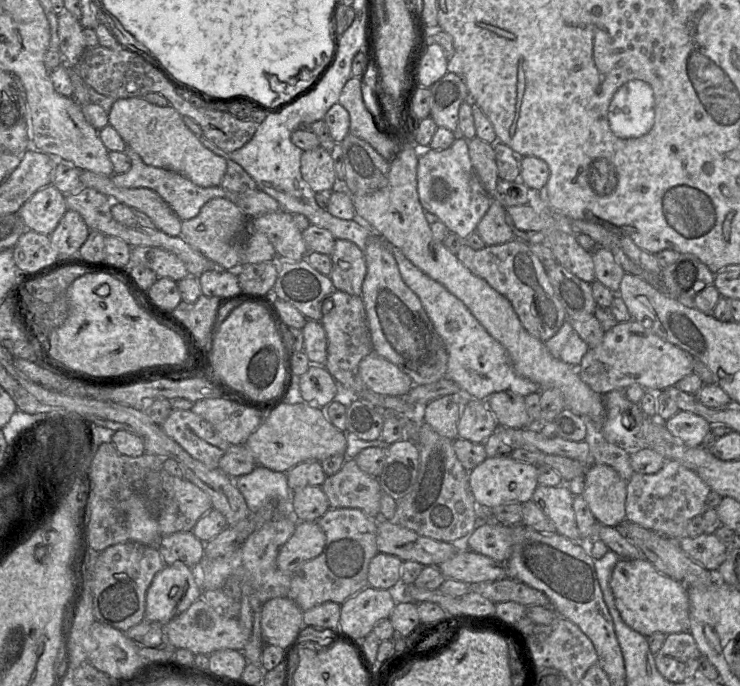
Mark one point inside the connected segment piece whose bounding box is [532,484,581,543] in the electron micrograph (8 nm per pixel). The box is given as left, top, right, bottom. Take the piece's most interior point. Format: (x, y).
(556, 502)

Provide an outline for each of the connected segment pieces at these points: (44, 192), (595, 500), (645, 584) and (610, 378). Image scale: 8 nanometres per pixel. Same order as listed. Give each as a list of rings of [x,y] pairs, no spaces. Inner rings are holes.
[[[48,185],[34,193],[16,212],[27,230],[50,235],[66,213],[66,195]]]
[[[594,464],[584,474],[581,494],[596,521],[604,526],[619,526],[626,520],[627,483],[610,466]]]
[[[621,558],[611,579],[615,605],[624,623],[648,637],[656,632],[666,635],[689,631],[689,598],[686,586],[660,573],[647,559]]]
[[[635,320],[621,322],[605,332],[602,342],[583,356],[578,368],[580,378],[593,391],[606,394],[639,384],[647,391],[661,392],[675,386],[693,373],[694,357],[666,341]]]

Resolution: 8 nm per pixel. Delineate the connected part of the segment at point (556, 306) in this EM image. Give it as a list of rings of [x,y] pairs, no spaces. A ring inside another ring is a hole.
[[[512,239],[504,244],[486,245],[480,250],[464,243],[456,256],[474,275],[484,279],[510,301],[523,327],[533,337],[546,342],[568,319],[562,303],[555,295],[545,267],[526,242]]]

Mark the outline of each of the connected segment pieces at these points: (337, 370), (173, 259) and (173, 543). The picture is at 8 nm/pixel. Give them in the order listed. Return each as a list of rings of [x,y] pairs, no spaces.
[[[334,290],[323,301],[320,322],[327,335],[326,369],[347,398],[364,399],[368,387],[360,376],[359,364],[365,356],[373,352],[373,343],[362,298]]]
[[[151,246],[131,247],[129,266],[143,265],[153,270],[158,277],[179,281],[189,275],[184,262],[175,254]]]
[[[180,531],[161,537],[158,550],[165,565],[181,561],[188,567],[195,567],[204,557],[204,545],[192,531]]]

